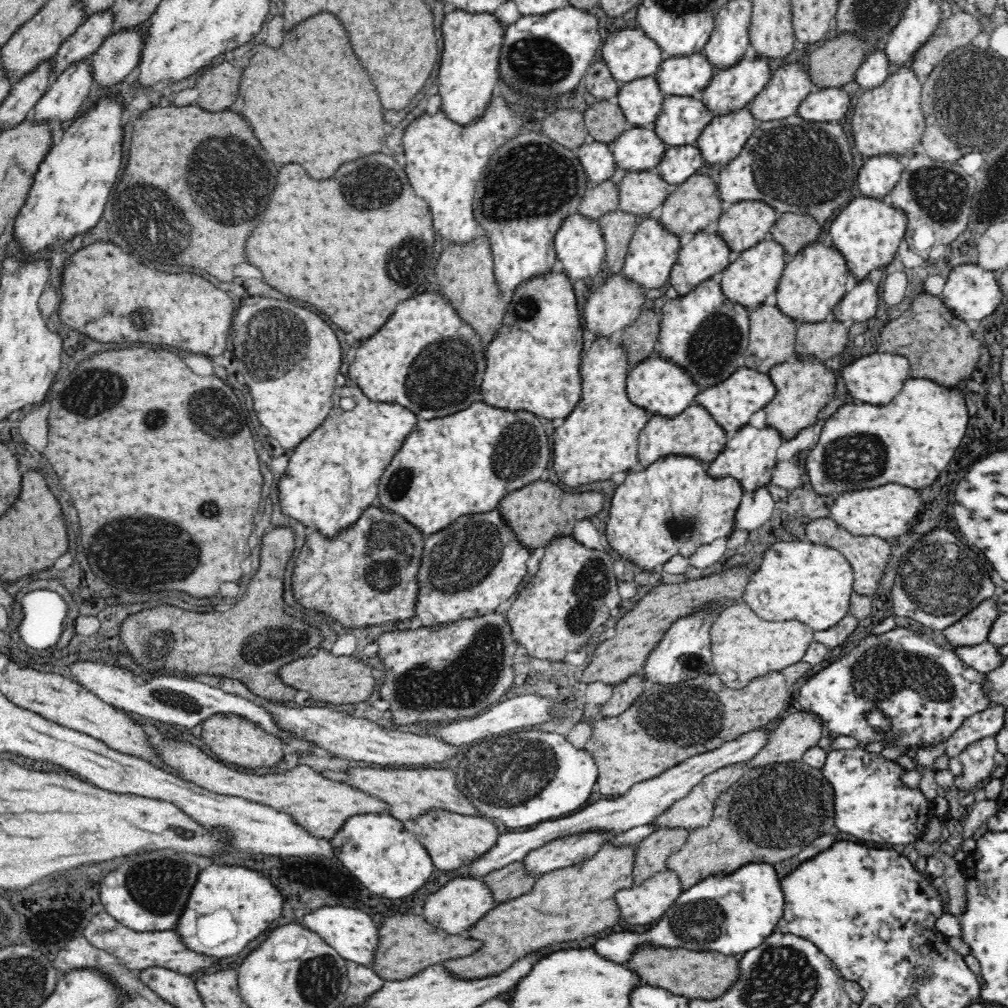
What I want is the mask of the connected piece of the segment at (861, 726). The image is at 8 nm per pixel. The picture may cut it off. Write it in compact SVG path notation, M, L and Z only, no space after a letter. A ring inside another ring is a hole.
M894 627L892 630L877 635L867 635L861 639L857 646L853 648L851 652L848 652L842 658L832 662L832 664L821 669L816 674L810 674L806 683L800 688L798 702L802 706L802 710L814 713L819 716L821 724L824 725L824 730L829 735L839 734L844 736L852 736L856 738L858 742L866 745L871 742L878 742L879 740L887 740L889 738L895 738L887 747L892 746L906 746L908 750L919 746L918 748L927 748L928 744L938 744L939 742L945 742L947 738L950 738L966 718L971 717L973 714L982 712L988 707L992 707L992 701L988 700L984 692L981 692L981 687L984 686L984 674L977 672L970 666L966 666L960 658L957 657L956 653L952 652L952 649L947 650L934 643L934 639L930 638L929 635L924 633L918 633L908 629L906 627ZM872 709L880 709L880 712L884 713L886 720L892 725L892 728L888 732L877 732L870 725L870 712Z

